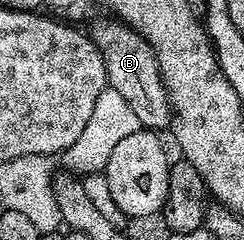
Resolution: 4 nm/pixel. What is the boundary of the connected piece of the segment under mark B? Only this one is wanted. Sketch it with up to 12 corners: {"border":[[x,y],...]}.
{"border":[[114,18],[91,30],[107,84],[142,128],[160,132],[173,106],[155,49]]}

